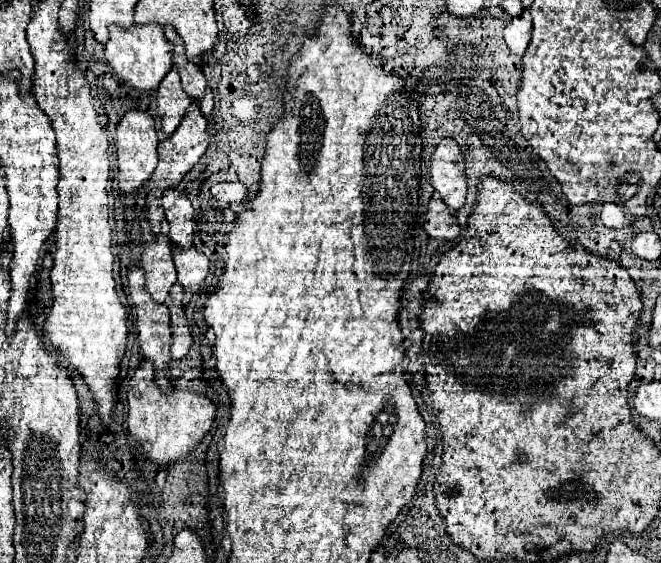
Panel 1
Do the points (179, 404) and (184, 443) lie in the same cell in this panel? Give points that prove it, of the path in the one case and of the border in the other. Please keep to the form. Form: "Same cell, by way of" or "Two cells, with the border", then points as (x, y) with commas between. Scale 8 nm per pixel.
Same cell, by way of (182, 424)

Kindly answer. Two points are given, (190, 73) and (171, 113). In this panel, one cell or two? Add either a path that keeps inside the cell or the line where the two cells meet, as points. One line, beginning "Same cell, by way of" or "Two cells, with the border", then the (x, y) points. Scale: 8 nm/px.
Two cells, with the border (174, 67), (178, 70), (185, 94), (187, 94), (189, 98), (192, 98), (192, 101)

